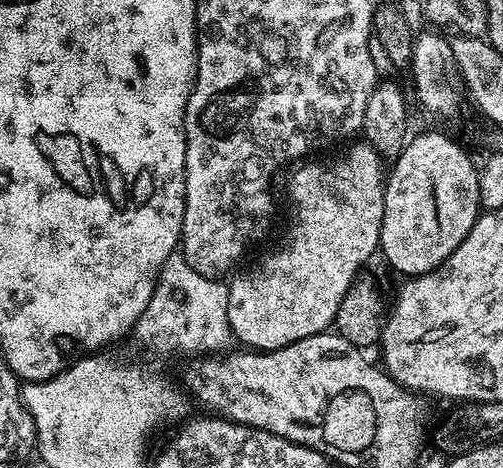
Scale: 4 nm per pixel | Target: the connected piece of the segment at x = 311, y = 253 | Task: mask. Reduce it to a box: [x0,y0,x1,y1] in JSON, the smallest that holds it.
[227,143,385,351]

